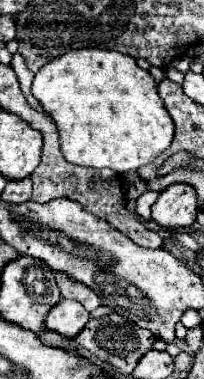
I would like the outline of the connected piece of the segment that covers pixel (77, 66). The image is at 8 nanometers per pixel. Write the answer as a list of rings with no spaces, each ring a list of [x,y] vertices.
[[[88,47],[64,53],[60,55],[60,59],[52,59],[52,63],[46,63],[36,73],[32,95],[54,117],[60,133],[62,153],[74,165],[94,169],[110,167],[118,173],[138,171],[140,167],[152,163],[164,149],[168,149],[174,137],[174,121],[158,95],[154,77],[148,71],[140,69],[130,55],[118,51]]]

